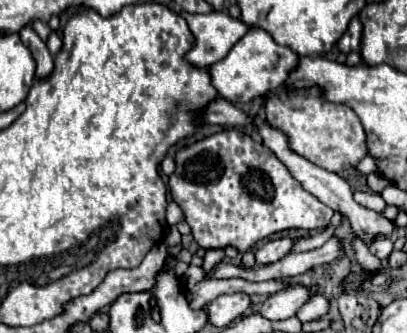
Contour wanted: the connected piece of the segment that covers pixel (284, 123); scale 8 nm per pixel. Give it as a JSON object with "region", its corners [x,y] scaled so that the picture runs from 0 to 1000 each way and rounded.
{"region":[[[781,264],[673,282],[658,294],[649,324],[658,372],[708,408],[713,444],[806,517],[830,523],[840,511],[875,505],[880,486],[904,462],[899,402],[870,330],[855,324],[850,312],[801,306]]]}

